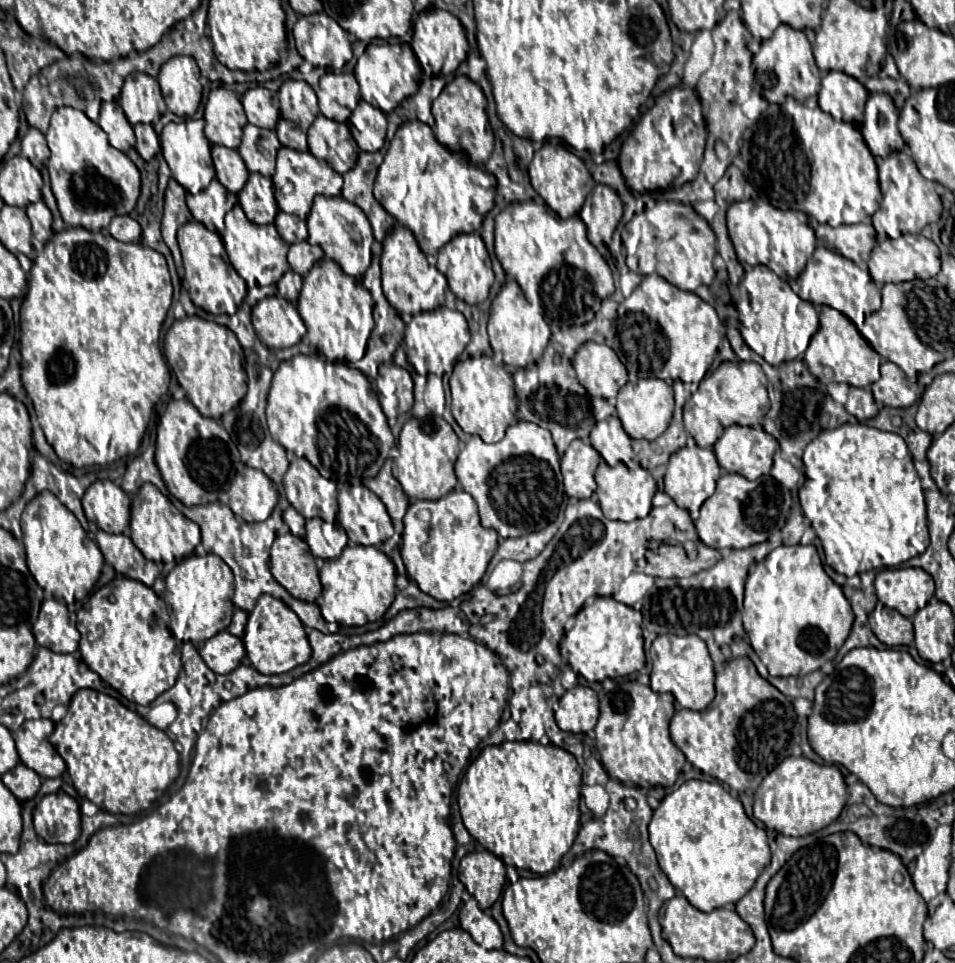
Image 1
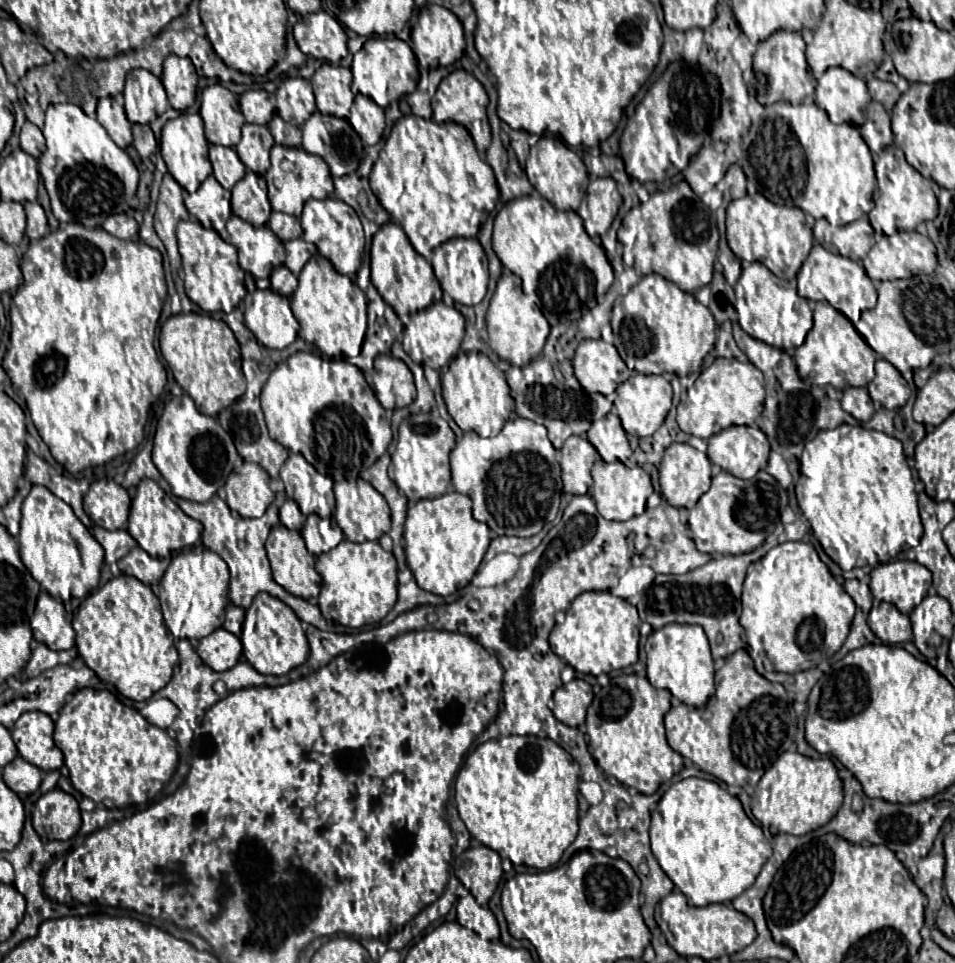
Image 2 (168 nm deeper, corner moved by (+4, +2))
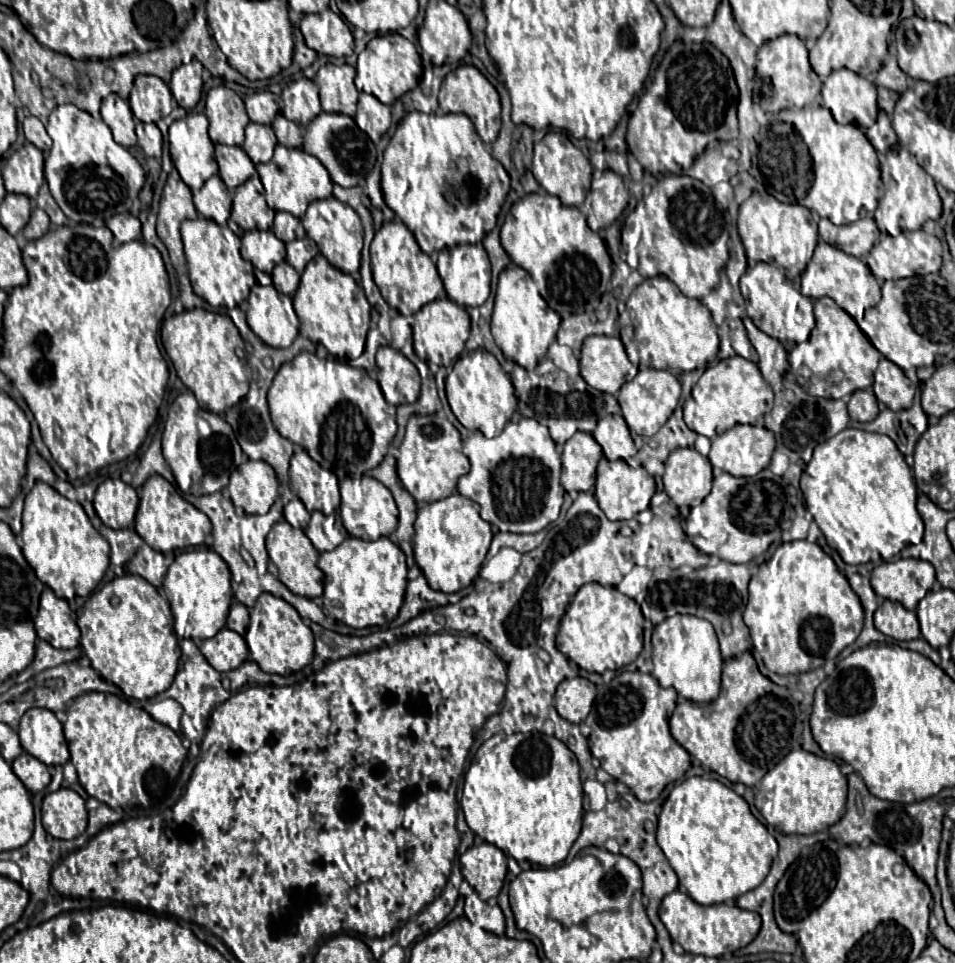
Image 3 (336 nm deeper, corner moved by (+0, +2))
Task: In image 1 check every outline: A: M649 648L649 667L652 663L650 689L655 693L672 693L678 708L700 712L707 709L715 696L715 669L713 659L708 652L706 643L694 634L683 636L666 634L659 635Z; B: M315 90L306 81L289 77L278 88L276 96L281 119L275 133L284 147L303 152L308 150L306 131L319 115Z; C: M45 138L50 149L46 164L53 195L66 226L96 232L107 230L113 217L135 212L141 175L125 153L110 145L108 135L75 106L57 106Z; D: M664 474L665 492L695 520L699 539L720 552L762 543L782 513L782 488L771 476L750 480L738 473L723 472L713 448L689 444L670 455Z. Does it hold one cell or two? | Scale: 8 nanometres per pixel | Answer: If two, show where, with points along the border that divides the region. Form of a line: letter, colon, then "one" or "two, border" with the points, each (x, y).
A: one
B: two, border (281, 119), (285, 119), (305, 132)
C: one
D: two, border (722, 471), (717, 478), (713, 492), (698, 509), (696, 520)

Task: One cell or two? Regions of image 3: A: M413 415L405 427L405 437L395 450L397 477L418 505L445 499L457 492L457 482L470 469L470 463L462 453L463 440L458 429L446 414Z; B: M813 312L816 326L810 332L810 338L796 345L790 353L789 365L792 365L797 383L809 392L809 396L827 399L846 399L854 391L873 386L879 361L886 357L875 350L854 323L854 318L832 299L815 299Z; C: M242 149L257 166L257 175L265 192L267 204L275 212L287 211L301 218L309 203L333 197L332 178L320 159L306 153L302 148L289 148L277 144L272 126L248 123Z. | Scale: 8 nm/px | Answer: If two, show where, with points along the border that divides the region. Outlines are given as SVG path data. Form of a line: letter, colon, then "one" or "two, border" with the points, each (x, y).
A: one
B: one
C: two, border (276, 143), (270, 160), (268, 162), (260, 162), (257, 166)

